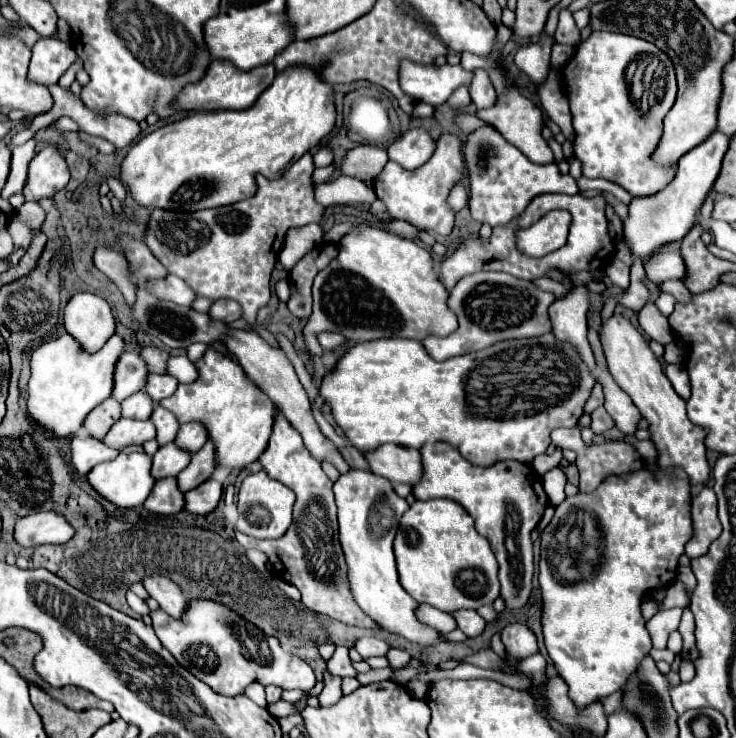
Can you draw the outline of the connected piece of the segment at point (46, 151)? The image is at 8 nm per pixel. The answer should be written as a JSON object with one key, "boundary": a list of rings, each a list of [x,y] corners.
{"boundary":[[[45,145],[29,163],[27,189],[35,201],[53,197],[69,183],[69,167],[61,151],[53,145]]]}

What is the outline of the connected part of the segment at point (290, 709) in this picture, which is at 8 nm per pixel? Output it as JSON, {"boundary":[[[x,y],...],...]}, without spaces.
{"boundary":[[[301,698],[300,700],[296,701],[295,703],[289,702],[276,702],[273,704],[268,704],[267,710],[271,715],[275,718],[282,718],[287,717],[296,713],[297,711],[302,711],[305,706],[307,705],[306,698]]]}

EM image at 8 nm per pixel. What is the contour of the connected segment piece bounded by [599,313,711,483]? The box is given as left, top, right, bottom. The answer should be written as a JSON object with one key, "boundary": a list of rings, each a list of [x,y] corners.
{"boundary":[[[615,313],[603,321],[599,337],[613,379],[631,397],[635,407],[641,411],[643,419],[647,419],[651,425],[651,439],[659,451],[657,463],[661,467],[667,465],[683,467],[691,483],[701,483],[703,479],[707,479],[711,467],[705,457],[705,445],[703,445],[705,431],[701,431],[697,425],[689,421],[685,411],[685,401],[673,391],[673,385],[665,377],[661,363],[649,349],[645,337],[621,313]]]}

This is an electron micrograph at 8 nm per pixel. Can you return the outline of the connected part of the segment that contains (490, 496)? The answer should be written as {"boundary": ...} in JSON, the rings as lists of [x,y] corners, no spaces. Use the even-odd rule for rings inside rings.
{"boundary":[[[427,441],[419,453],[423,461],[423,475],[413,487],[413,495],[419,501],[447,497],[465,507],[465,511],[475,519],[477,533],[489,539],[497,557],[501,597],[507,607],[523,607],[529,599],[533,579],[531,531],[537,527],[549,505],[541,475],[537,475],[531,465],[513,459],[497,461],[491,467],[471,465],[453,445],[445,441]]]}

